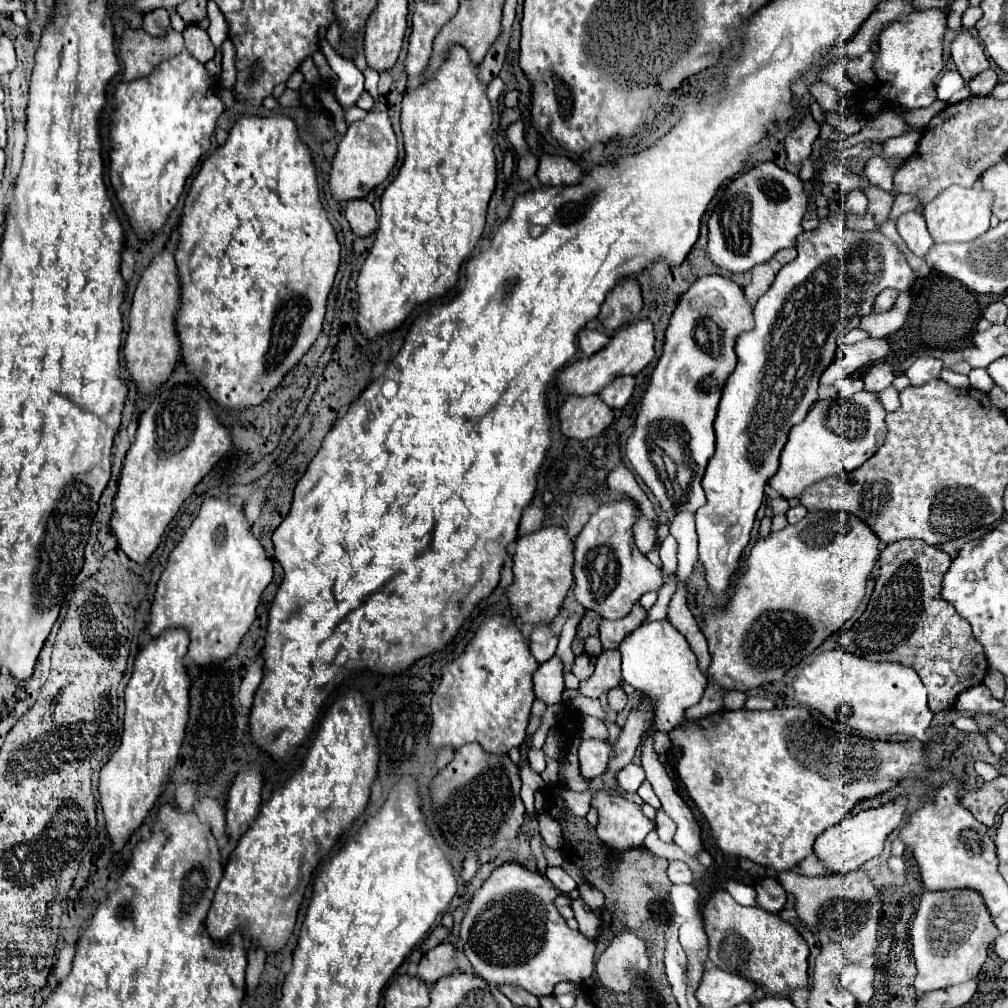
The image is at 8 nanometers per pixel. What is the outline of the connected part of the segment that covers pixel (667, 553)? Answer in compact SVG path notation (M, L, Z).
M671 534L659 546L659 554L661 554L662 576L666 580L669 574L673 574L677 570L677 540Z

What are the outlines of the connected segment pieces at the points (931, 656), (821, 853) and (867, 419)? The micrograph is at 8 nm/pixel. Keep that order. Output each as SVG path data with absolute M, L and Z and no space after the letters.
M903 540L883 548L883 552L879 554L879 564L881 564L881 570L879 570L879 578L875 582L875 590L871 594L869 606L853 624L851 634L843 634L839 638L839 648L855 656L861 656L865 660L877 660L877 662L887 660L887 662L897 662L903 666L915 668L927 688L929 708L933 712L951 710L955 706L957 696L963 690L975 684L981 684L989 670L983 646L973 638L971 626L961 616L957 616L955 608L945 600L941 600L941 594L939 594L943 576L951 566L951 556L947 552L941 552L935 546L927 546L925 542Z
M897 798L891 804L885 804L885 806L875 808L875 810L859 812L853 818L845 818L839 824L821 832L813 844L813 852L819 858L819 862L825 866L827 874L831 874L831 872L835 872L835 874L853 872L853 870L861 868L865 862L879 856L883 850L885 838L901 824L905 806L907 806L907 798Z
M857 392L851 400L819 400L811 406L807 418L789 430L781 452L781 466L769 480L769 486L791 500L823 478L849 474L879 450L879 440L881 436L885 438L885 432L885 410L873 392Z

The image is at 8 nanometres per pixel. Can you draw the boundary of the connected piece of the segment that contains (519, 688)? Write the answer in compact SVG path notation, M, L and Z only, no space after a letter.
M489 616L479 626L475 638L469 642L465 652L443 668L441 684L433 694L431 700L431 712L433 712L433 724L429 730L429 746L435 750L441 748L461 748L463 744L477 742L483 750L491 754L507 754L511 748L517 748L525 740L531 704L535 700L533 694L533 672L539 668L537 660L531 656L527 642L523 634L517 628L517 622L513 618L503 616Z

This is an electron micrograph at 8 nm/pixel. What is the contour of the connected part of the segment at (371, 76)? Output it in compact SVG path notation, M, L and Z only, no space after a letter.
M367 68L363 74L365 74L365 90L377 100L379 98L379 90L377 90L379 74L375 74L375 70L371 70L371 68Z

